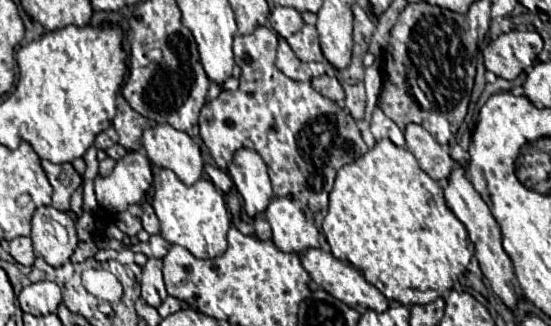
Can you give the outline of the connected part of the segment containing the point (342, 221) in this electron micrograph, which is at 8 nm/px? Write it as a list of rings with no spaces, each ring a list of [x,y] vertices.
[[[378,140],[364,156],[338,170],[322,230],[338,260],[348,260],[388,300],[404,306],[430,304],[448,294],[474,256],[468,230],[448,208],[442,188],[418,166],[408,150],[394,146],[390,140]]]

